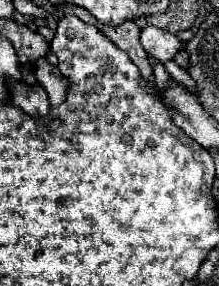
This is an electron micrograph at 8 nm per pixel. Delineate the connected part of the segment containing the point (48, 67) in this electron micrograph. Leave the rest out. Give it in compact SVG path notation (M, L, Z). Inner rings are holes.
M38 58L34 64L34 76L42 84L42 88L46 90L50 104L52 106L62 104L62 100L66 98L68 82L66 82L66 78L62 78L58 68L54 64L50 64L46 58Z

